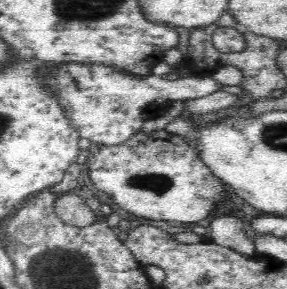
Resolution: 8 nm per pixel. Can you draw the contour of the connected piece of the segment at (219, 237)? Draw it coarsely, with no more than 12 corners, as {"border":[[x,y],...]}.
{"border":[[233,211],[213,218],[211,241],[245,256],[256,256],[245,220]]}

